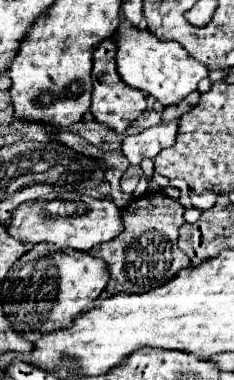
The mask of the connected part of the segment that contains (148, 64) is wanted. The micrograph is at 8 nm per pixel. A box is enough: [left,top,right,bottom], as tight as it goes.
[116,17,208,107]

